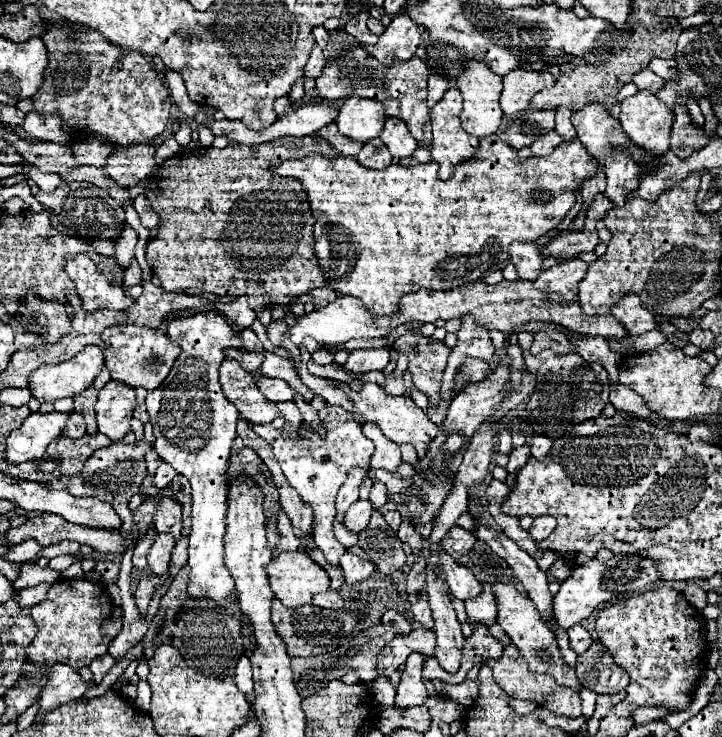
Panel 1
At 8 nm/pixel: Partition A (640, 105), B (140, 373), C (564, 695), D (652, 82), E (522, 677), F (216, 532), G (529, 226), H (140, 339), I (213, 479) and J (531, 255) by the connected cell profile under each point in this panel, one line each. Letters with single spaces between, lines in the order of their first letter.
A
B H
C E
D
F I
G
J

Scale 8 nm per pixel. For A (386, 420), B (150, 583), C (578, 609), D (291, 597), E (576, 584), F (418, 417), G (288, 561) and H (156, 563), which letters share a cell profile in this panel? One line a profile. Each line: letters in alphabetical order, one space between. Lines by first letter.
A F
B
C E
D G
H

